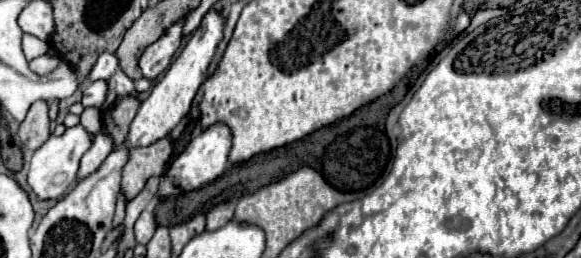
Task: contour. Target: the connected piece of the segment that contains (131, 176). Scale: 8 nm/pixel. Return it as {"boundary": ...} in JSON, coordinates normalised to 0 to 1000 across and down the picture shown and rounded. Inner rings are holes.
{"boundary":[[[294,523],[274,539],[263,562],[222,578],[222,616],[212,647],[208,686],[208,756],[215,756],[215,779],[232,771],[250,733],[256,686],[281,678],[287,632],[294,624],[294,601],[298,601]]]}

